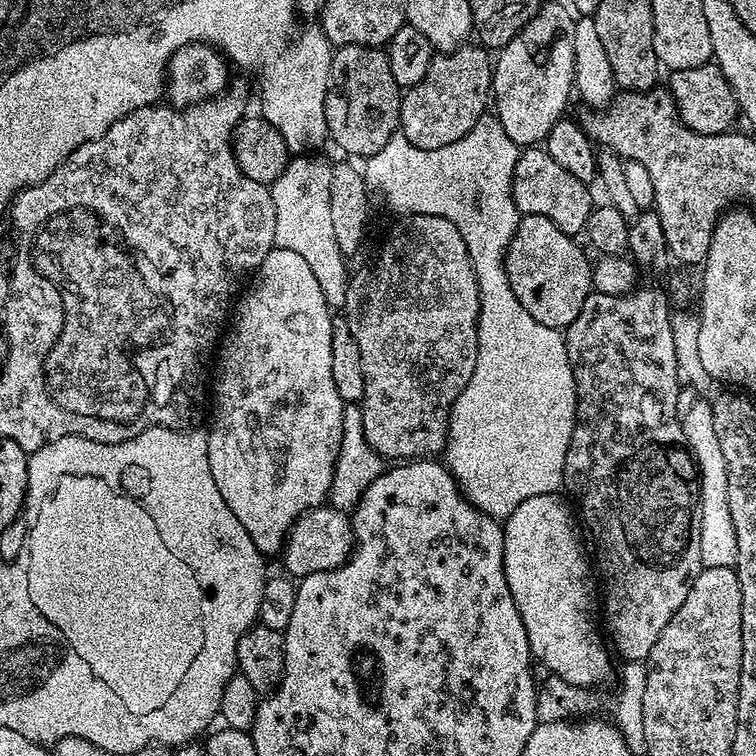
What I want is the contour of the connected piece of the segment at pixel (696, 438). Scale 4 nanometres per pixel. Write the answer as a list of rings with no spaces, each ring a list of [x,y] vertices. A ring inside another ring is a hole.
[[[700,398],[697,404],[688,408],[688,413],[683,413],[682,423],[688,451],[696,457],[696,467],[700,477],[700,514],[698,523],[700,526],[700,553],[702,554],[702,565],[706,568],[714,566],[733,567],[738,554],[738,542],[734,534],[734,522],[730,522],[730,490],[728,489],[728,471],[726,470],[726,458],[722,458],[722,446],[718,446],[718,434],[714,434],[714,414],[712,405],[706,399]]]

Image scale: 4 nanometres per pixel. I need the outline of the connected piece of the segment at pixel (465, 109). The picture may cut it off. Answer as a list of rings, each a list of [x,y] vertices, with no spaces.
[[[465,42],[461,48],[453,52],[433,55],[430,70],[426,70],[426,78],[414,87],[407,89],[400,98],[400,126],[399,131],[404,132],[404,140],[415,148],[422,150],[439,150],[442,146],[450,146],[450,142],[458,142],[478,122],[478,118],[485,115],[492,96],[492,69],[493,57],[489,49],[476,42]]]

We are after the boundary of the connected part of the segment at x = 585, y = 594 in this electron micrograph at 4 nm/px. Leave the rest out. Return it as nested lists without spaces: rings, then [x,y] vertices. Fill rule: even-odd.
[[[538,494],[534,498],[526,498],[526,502],[522,502],[522,506],[518,506],[518,510],[514,510],[514,514],[503,521],[506,586],[510,586],[510,594],[514,598],[514,606],[518,606],[522,626],[526,626],[526,638],[530,642],[533,657],[537,661],[540,659],[549,668],[547,671],[551,675],[579,688],[595,689],[596,684],[606,683],[611,676],[613,679],[614,668],[612,672],[612,660],[608,657],[610,648],[598,623],[597,605],[596,608],[592,605],[594,572],[589,557],[588,560],[584,557],[584,548],[580,545],[580,536],[572,521],[572,512],[560,498],[556,494]]]

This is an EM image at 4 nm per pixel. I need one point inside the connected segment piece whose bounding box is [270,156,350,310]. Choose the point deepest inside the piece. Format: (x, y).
(301, 194)

